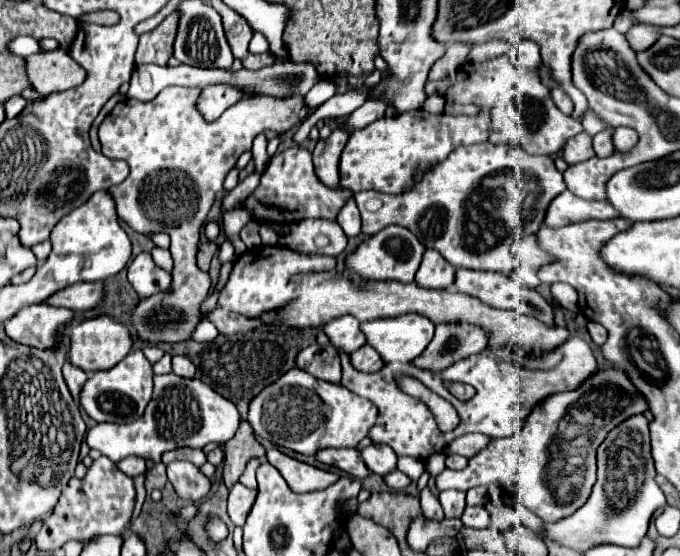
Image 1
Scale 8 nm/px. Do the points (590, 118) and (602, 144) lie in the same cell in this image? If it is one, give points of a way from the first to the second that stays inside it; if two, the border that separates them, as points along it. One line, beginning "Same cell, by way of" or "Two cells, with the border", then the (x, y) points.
Two cells, with the border (592, 136), (597, 135), (599, 131), (603, 131), (603, 129), (606, 129), (608, 126)

